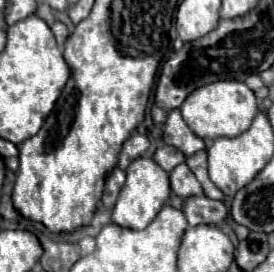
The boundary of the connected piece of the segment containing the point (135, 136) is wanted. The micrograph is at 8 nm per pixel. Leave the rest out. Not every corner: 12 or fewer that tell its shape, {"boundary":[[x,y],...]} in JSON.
{"boundary":[[133,132],[119,154],[119,168],[149,150],[149,138]]}

